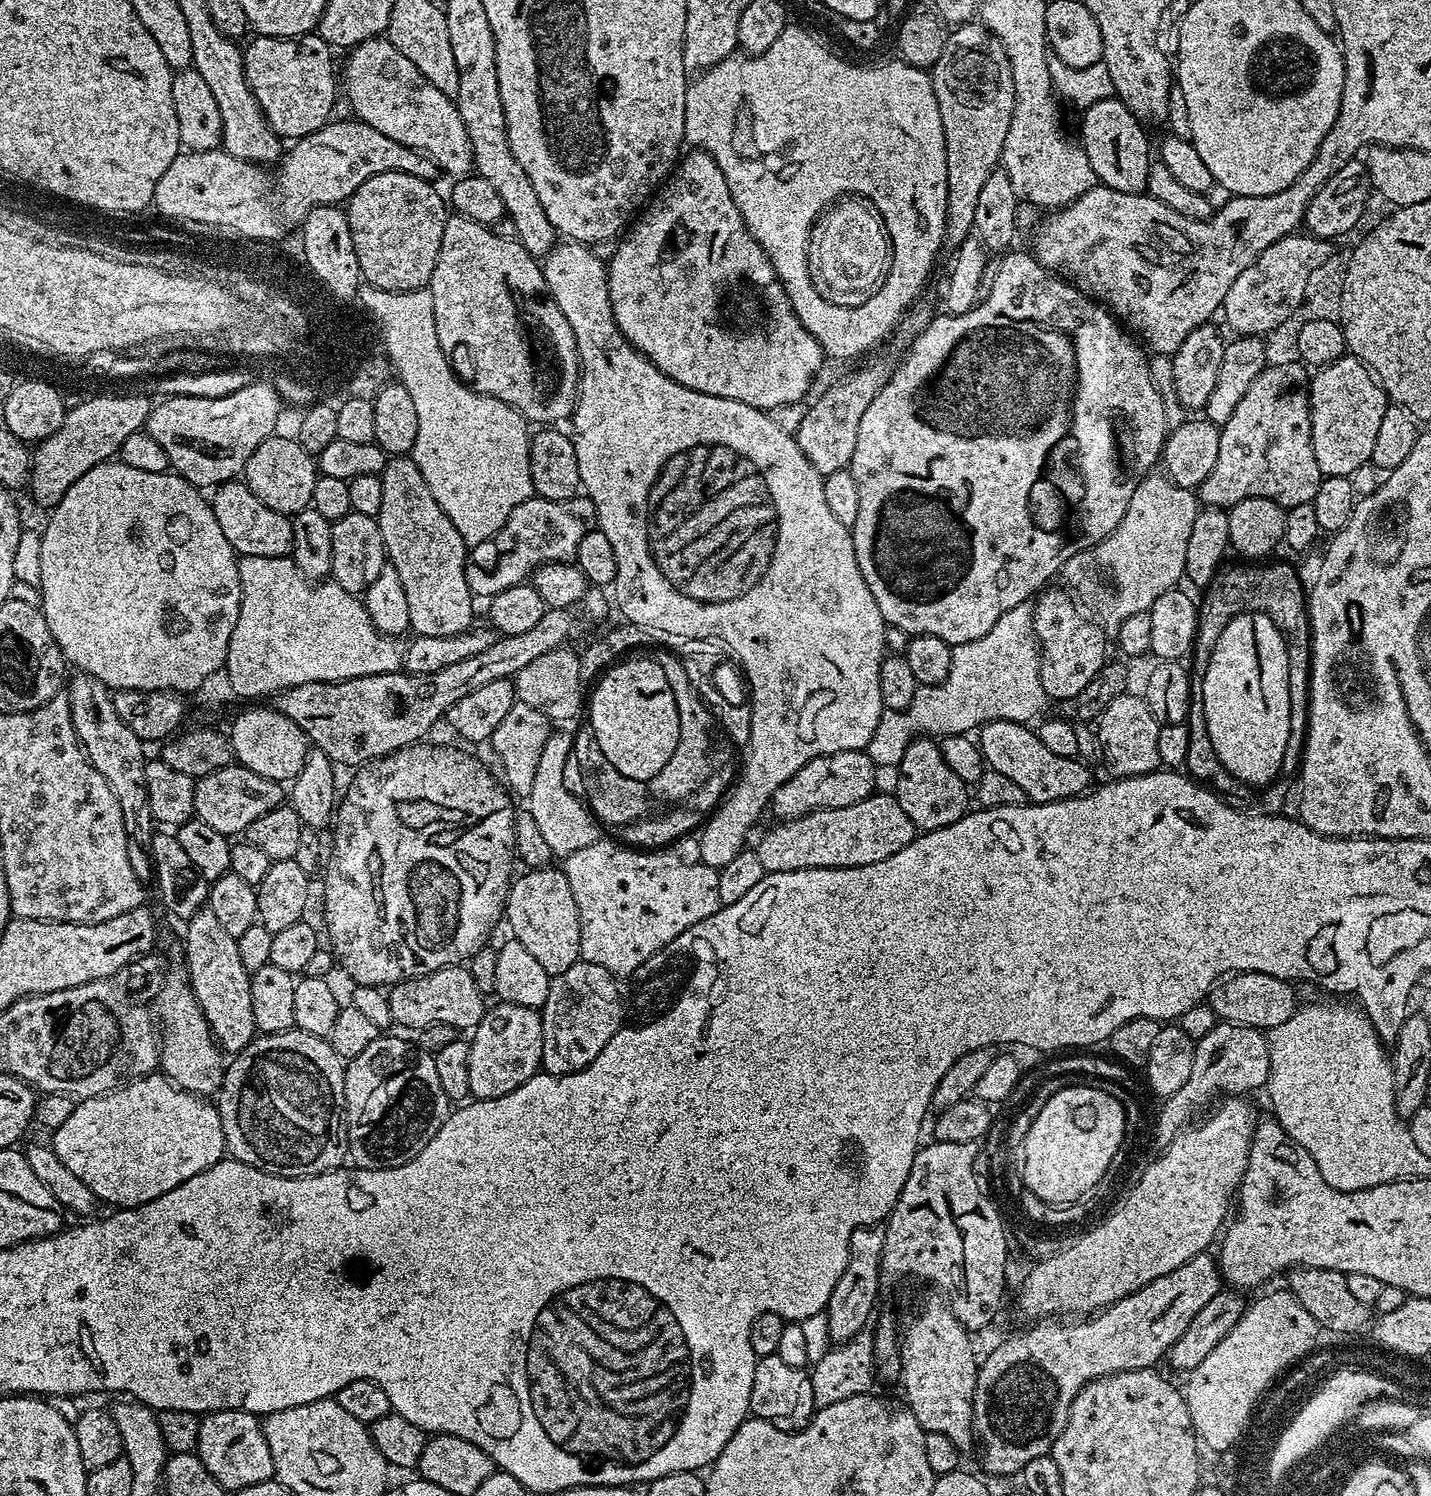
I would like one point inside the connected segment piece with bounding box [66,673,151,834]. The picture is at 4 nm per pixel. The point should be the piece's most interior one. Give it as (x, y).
(113, 749)

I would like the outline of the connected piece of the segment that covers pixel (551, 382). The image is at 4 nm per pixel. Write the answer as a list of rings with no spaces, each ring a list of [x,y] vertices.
[[[452,214],[445,219],[442,246],[428,287],[439,345],[453,372],[464,383],[470,383],[475,392],[506,402],[534,424],[567,421],[576,406],[580,381],[580,355],[574,332],[548,291],[539,261],[518,240],[494,232],[465,216]]]

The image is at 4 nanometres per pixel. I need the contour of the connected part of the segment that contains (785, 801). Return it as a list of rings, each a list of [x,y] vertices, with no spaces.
[[[867,751],[839,752],[829,756],[819,756],[794,774],[772,796],[770,812],[781,821],[793,820],[799,816],[805,816],[819,808],[841,808],[842,806],[854,806],[854,802],[862,802],[877,791],[877,769],[874,767]]]

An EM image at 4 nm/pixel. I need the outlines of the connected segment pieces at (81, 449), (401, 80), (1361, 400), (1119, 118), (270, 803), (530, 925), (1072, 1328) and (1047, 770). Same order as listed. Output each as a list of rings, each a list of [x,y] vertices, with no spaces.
[[[88,396],[84,398],[80,406],[74,410],[65,411],[64,421],[46,439],[39,441],[31,453],[32,470],[28,473],[27,491],[32,491],[32,496],[45,510],[55,508],[57,502],[94,466],[98,466],[104,460],[113,459],[119,453],[122,442],[130,438],[130,434],[141,431],[147,425],[148,415],[154,407],[153,401],[148,401],[144,396]]]
[[[386,38],[363,40],[347,53],[348,61],[342,72],[342,92],[348,95],[348,104],[353,108],[355,119],[364,124],[374,126],[386,138],[394,138],[394,142],[402,142],[404,146],[417,148],[436,163],[441,173],[449,172],[449,177],[467,176],[473,171],[472,147],[468,141],[466,128],[456,109],[456,101],[451,96],[442,94],[438,86],[430,86],[422,74],[418,74],[418,66],[409,62]]]
[[[1346,354],[1319,369],[1310,380],[1312,445],[1321,477],[1352,476],[1374,454],[1374,441],[1382,414],[1390,403],[1383,388],[1358,357]]]
[[[1109,98],[1094,102],[1083,109],[1084,121],[1080,124],[1082,147],[1097,181],[1103,187],[1119,192],[1143,193],[1147,189],[1148,136],[1145,125],[1129,112],[1122,101]]]
[[[229,766],[218,770],[214,774],[206,774],[196,780],[196,790],[194,792],[194,804],[196,806],[195,815],[206,826],[214,826],[226,837],[235,837],[234,834],[242,834],[262,814],[270,810],[281,807],[286,800],[284,792],[277,781],[270,778],[262,778],[254,774],[249,768],[239,766]]]
[[[549,866],[546,868],[533,868],[523,873],[525,876],[517,875],[512,881],[512,887],[508,889],[508,903],[506,905],[506,924],[512,927],[511,935],[518,942],[522,942],[522,946],[526,946],[526,950],[530,950],[530,954],[542,966],[542,970],[548,972],[549,977],[562,974],[562,970],[570,970],[570,966],[574,966],[580,959],[580,911],[574,902],[574,894],[570,894],[570,882],[566,882],[563,871],[559,867]]]
[[[1201,1254],[1190,1258],[1190,1262],[1186,1262],[1182,1266],[1178,1266],[1178,1270],[1170,1270],[1170,1274],[1162,1274],[1158,1278],[1154,1278],[1154,1282],[1150,1282],[1146,1286],[1142,1286],[1137,1292],[1132,1292],[1125,1300],[1118,1302],[1105,1308],[1093,1315],[1091,1318],[1080,1318],[1075,1322],[1065,1322],[1060,1318],[1052,1318],[1047,1322],[1036,1322],[1029,1332],[1016,1332],[1013,1336],[1008,1336],[988,1357],[983,1357],[982,1363],[979,1365],[976,1374],[976,1397],[972,1405],[974,1406],[974,1414],[976,1420],[982,1422],[988,1416],[988,1412],[992,1416],[996,1416],[996,1420],[1000,1423],[1000,1432],[1008,1440],[988,1440],[984,1444],[984,1468],[988,1472],[993,1472],[996,1476],[1008,1476],[1011,1472],[1016,1474],[1023,1473],[1026,1462],[1030,1462],[1033,1458],[1039,1456],[1047,1456],[1052,1451],[1054,1442],[1062,1434],[1062,1430],[1066,1426],[1066,1422],[1070,1418],[1070,1406],[1074,1402],[1074,1398],[1078,1395],[1090,1381],[1095,1380],[1098,1376],[1113,1376],[1116,1372],[1125,1372],[1128,1368],[1150,1368],[1159,1365],[1159,1360],[1163,1361],[1167,1357],[1168,1352],[1174,1346],[1174,1342],[1178,1342],[1178,1338],[1182,1338],[1182,1334],[1186,1334],[1186,1326],[1190,1326],[1190,1318],[1194,1318],[1194,1314],[1198,1314],[1198,1310],[1202,1310],[1202,1306],[1206,1306],[1206,1302],[1210,1302],[1210,1298],[1214,1298],[1214,1294],[1218,1294],[1222,1290],[1222,1277],[1215,1259],[1211,1260],[1211,1255]]]
[[[989,720],[981,723],[978,729],[978,745],[985,765],[991,771],[1010,778],[1022,790],[1022,794],[1033,804],[1049,804],[1055,800],[1069,800],[1072,796],[1083,796],[1093,783],[1092,772],[1083,764],[1080,758],[1061,758],[1053,754],[1046,746],[1042,746],[1039,735],[1032,732],[1027,723],[1016,724],[1012,720]]]

